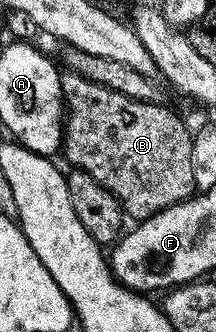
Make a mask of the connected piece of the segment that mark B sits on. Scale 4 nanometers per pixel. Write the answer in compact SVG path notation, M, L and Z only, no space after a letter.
M71 73L63 76L62 94L66 106L62 155L72 163L70 165L73 168L90 173L94 181L98 181L118 198L120 207L127 214L132 215L134 212L134 219L143 221L183 199L192 198L197 190L194 165L191 163L193 136L174 112L159 107L159 102L144 103L131 99L122 93L106 89L100 83L92 83L89 79Z

